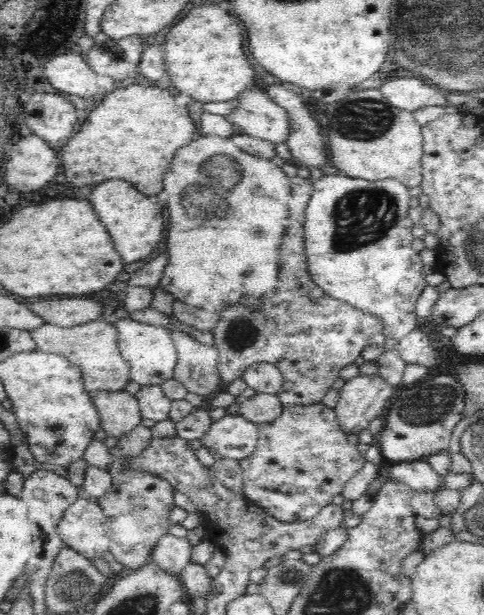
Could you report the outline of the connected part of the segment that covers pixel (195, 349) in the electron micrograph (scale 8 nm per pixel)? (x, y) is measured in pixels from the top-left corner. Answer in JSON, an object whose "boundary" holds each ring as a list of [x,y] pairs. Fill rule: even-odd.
{"boundary":[[[168,331],[178,353],[173,378],[187,387],[190,393],[210,398],[221,382],[217,348],[196,341],[183,331]]]}

